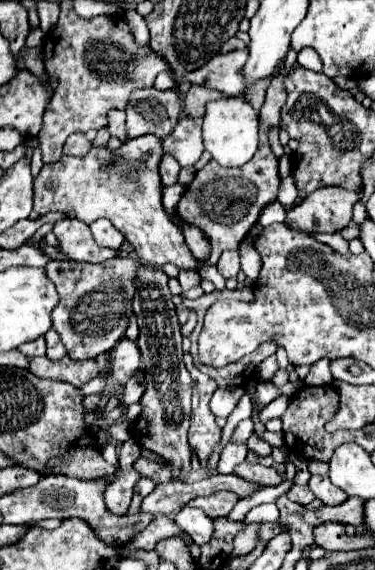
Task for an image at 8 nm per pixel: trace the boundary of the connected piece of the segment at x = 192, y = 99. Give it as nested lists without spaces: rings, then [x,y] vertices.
[[[191,85],[191,89],[185,95],[185,101],[183,101],[183,113],[187,117],[191,117],[191,119],[203,117],[205,103],[207,101],[213,101],[213,99],[221,99],[221,97],[223,97],[223,93],[219,93],[219,91],[211,91],[207,87]]]

